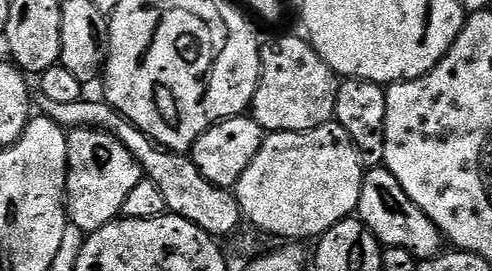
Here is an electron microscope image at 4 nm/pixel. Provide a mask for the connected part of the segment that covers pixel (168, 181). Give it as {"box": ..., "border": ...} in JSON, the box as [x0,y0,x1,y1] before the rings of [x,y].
{"box":[41,98,244,238],"border":[[[83,98],[76,102],[48,102],[42,100],[41,111],[49,116],[55,124],[59,124],[63,130],[73,130],[76,128],[100,128],[103,132],[112,134],[136,158],[136,162],[143,170],[145,179],[156,182],[160,194],[164,194],[164,202],[167,209],[173,215],[184,218],[200,230],[204,230],[209,236],[215,238],[233,237],[239,231],[244,217],[242,208],[238,204],[237,195],[229,188],[217,188],[200,170],[194,165],[193,159],[189,155],[181,152],[170,152],[166,148],[161,148],[144,130],[140,130],[128,118],[124,118],[117,112],[111,104],[107,104],[105,99],[89,100]]]}

